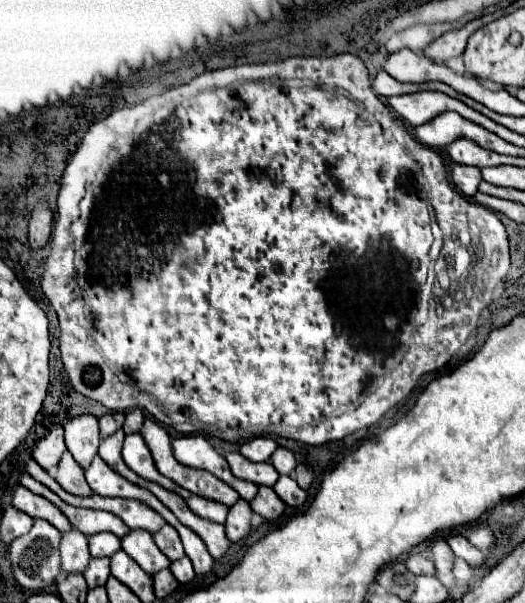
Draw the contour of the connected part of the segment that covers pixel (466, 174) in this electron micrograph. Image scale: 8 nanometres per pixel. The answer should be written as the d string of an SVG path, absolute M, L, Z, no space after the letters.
M455 163L451 171L451 181L461 193L465 193L467 197L473 197L477 193L477 185L481 183L481 173L477 167Z

